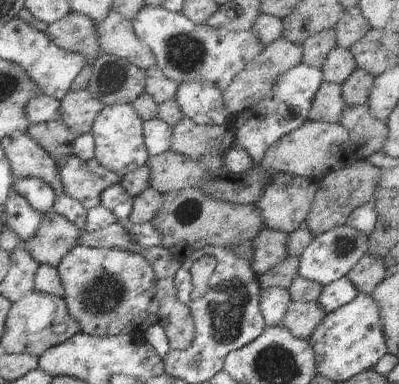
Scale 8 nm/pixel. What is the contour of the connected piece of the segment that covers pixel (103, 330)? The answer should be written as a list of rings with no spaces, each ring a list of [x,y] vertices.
[[[75,246],[61,258],[61,263],[56,268],[64,287],[63,298],[67,309],[83,333],[100,338],[130,334],[157,321],[159,304],[156,300],[156,273],[142,255],[121,248]]]

